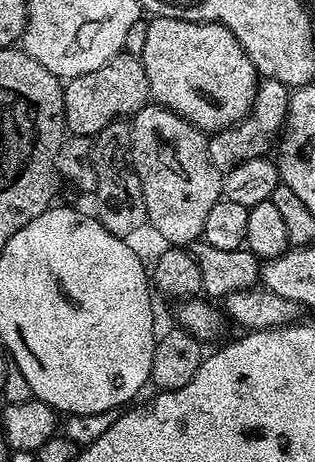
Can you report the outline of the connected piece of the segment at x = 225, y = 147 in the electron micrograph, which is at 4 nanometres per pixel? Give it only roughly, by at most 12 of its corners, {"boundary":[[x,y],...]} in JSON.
{"boundary":[[260,79],[246,118],[208,139],[225,173],[267,156],[284,129],[289,90]]}

